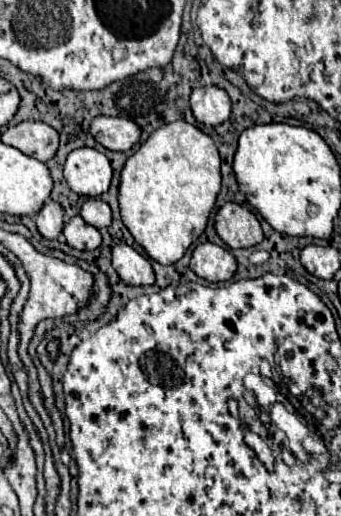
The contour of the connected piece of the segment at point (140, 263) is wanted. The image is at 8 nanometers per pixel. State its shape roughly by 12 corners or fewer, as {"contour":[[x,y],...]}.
{"contour":[[128,244],[112,248],[112,266],[132,286],[156,280],[150,260]]}

